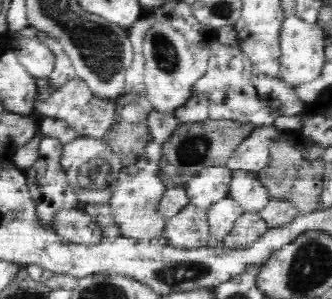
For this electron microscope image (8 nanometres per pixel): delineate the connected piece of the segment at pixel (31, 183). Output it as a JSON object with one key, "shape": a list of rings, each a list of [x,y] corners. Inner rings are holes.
{"shape":[[[46,139],[41,146],[40,158],[32,167],[24,168],[26,187],[35,203],[36,216],[48,225],[59,207],[79,207],[77,195],[64,175],[61,157],[63,146],[56,139]]]}

